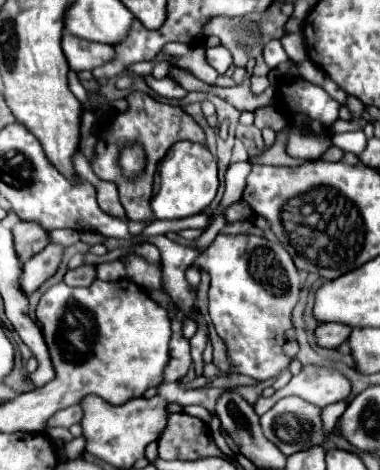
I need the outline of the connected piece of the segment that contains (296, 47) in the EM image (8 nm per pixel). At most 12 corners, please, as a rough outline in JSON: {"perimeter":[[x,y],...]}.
{"perimeter":[[286,34],[282,46],[290,60],[308,60],[302,34]]}

